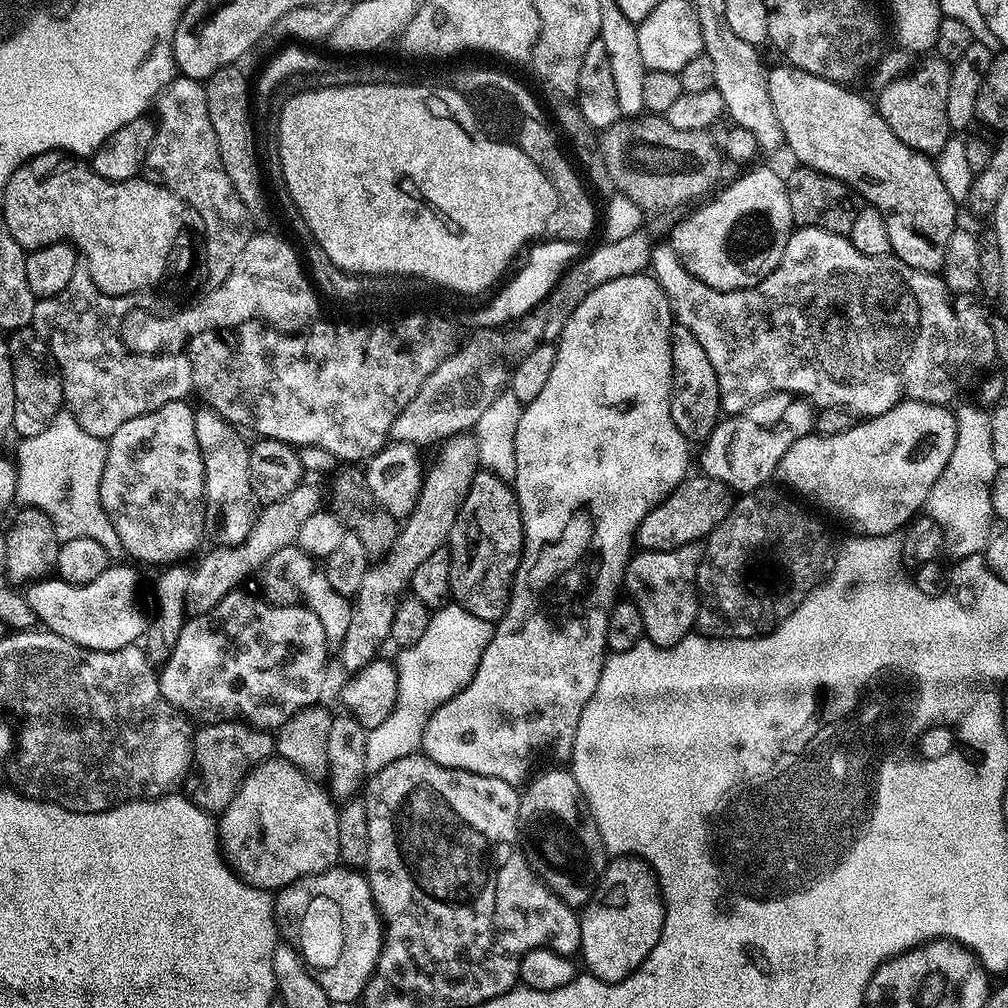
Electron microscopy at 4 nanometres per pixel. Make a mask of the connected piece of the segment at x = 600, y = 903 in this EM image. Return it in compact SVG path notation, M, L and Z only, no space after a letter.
M617 856L609 859L608 866L596 883L594 894L579 913L580 918L580 950L579 959L584 959L587 975L593 980L601 980L607 984L617 984L632 975L648 958L650 950L658 942L664 925L664 899L660 893L660 883L644 860L636 856Z

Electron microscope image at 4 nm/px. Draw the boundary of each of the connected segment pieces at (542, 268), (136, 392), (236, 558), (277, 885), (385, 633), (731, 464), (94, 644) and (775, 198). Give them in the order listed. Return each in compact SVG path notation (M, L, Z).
M544 240L535 243L527 253L528 260L517 272L516 276L494 294L496 295L488 304L466 315L464 322L471 329L500 328L508 322L515 323L527 314L535 305L540 304L542 298L552 292L553 286L563 276L564 269L583 255L584 248L579 241L572 240Z
M78 266L62 294L54 294L45 300L37 299L30 327L48 341L52 357L64 379L64 403L77 422L90 434L107 438L119 430L130 418L138 418L147 412L166 406L166 402L188 400L192 387L192 371L187 355L168 352L164 356L143 356L141 352L129 352L120 336L120 324L124 315L133 307L130 296L107 296L94 282L87 266Z
M301 482L297 488L290 490L290 494L286 494L286 498L278 498L278 502L263 505L256 513L254 526L250 526L250 534L246 534L242 542L209 547L209 552L191 569L186 605L189 617L205 616L207 612L214 610L214 606L218 606L218 602L222 602L226 594L237 591L243 585L240 583L247 576L255 577L264 563L274 558L278 550L282 550L282 546L296 543L298 530L302 530L306 518L317 512L322 504L321 489L319 492L314 485L308 483Z
M264 760L249 772L238 794L234 794L230 806L219 813L218 831L222 855L232 871L247 884L265 890L282 889L304 876L313 876L327 868L337 867L340 851L336 810L337 805L323 783L311 780L298 770L298 766L285 760Z
M472 434L449 436L446 441L448 449L440 462L427 469L420 487L420 497L414 510L403 521L396 533L394 546L384 556L379 557L362 577L362 586L358 586L351 601L349 625L345 637L338 643L340 664L345 673L351 674L377 659L384 640L390 637L390 626L394 622L394 610L400 605L401 597L409 591L414 570L425 558L434 554L434 550L445 547L448 535L454 526L454 518L458 518L458 510L470 490L470 482L480 468L476 437Z
M787 393L759 400L739 416L721 419L708 440L703 441L699 471L722 482L733 493L754 492L777 475L782 458L798 438L809 435L814 408L809 401Z
M124 562L113 563L99 578L89 584L67 584L59 578L45 578L27 585L26 597L30 610L34 610L37 621L47 631L58 634L70 642L90 650L118 650L135 645L143 637L146 627L146 616L140 613L136 605L136 572Z
M749 167L745 171L749 172L729 188L721 187L704 202L709 204L701 203L697 212L672 228L670 243L682 266L714 290L729 292L760 284L782 262L786 242L792 237L794 225L785 177L772 168L756 167Z

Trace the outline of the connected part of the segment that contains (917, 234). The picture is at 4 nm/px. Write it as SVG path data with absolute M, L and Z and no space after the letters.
M783 67L768 72L768 89L770 102L774 102L774 114L778 114L778 123L782 126L787 151L792 151L803 167L838 178L861 201L877 208L884 216L886 234L890 234L891 255L906 262L906 266L911 268L939 273L944 267L946 242L950 242L950 234L958 227L958 206L954 198L950 198L942 178L938 178L935 163L899 140L894 130L886 126L873 101L871 104L870 101L863 100L852 92L854 90L851 87L835 84L801 68Z

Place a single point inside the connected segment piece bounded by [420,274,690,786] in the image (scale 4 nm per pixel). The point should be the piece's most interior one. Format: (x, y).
(597, 450)

